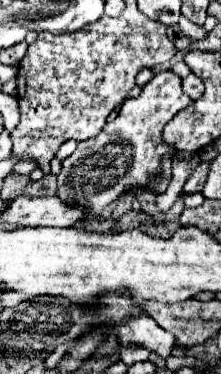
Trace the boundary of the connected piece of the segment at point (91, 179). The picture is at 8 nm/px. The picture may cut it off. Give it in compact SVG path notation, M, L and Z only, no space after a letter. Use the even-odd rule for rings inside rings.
M171 69L157 73L141 91L139 97L127 99L119 115L107 123L101 133L93 139L79 141L75 149L75 161L63 161L63 169L57 175L57 197L65 203L85 207L85 217L79 219L73 227L87 229L93 219L99 217L101 209L115 201L129 187L143 187L149 175L159 173L159 159L165 153L171 153L171 147L163 145L161 131L163 127L191 103L181 89L181 77ZM63 181L75 181L75 189L63 189Z

